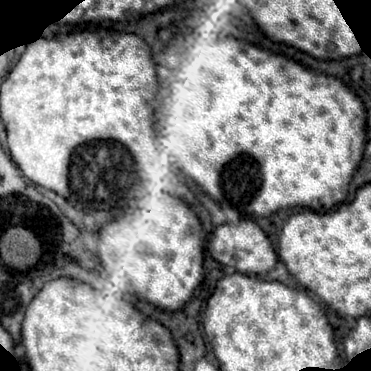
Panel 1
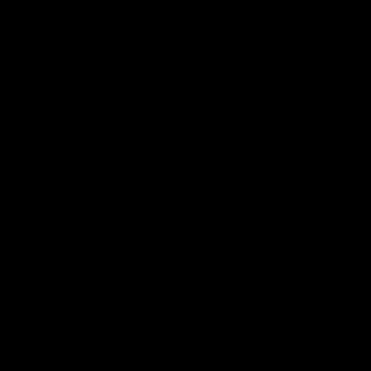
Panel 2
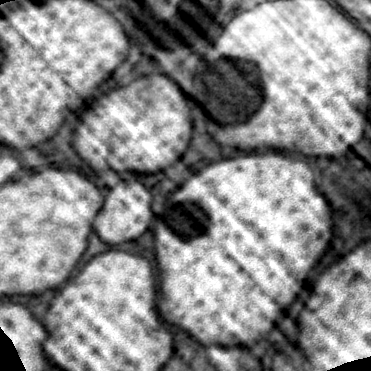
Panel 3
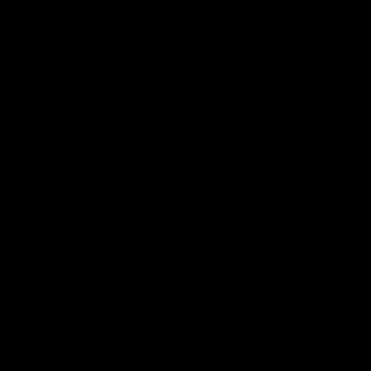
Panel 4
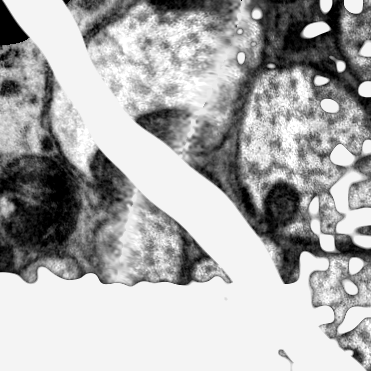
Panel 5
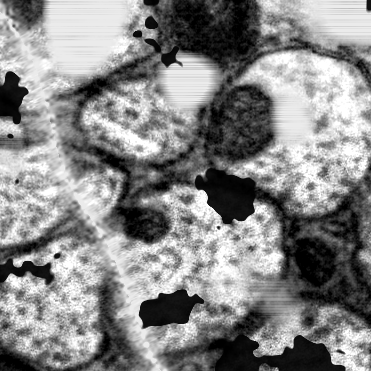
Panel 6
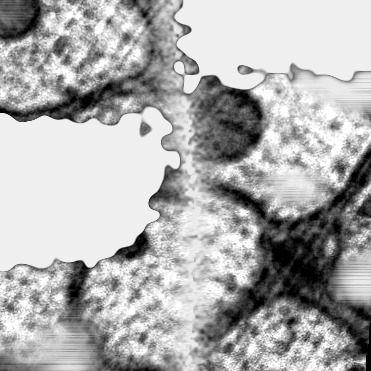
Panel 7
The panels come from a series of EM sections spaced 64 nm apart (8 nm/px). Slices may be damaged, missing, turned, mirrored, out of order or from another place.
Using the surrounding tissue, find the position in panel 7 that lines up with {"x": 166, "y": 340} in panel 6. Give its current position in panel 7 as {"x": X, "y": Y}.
{"x": 145, "y": 355}

